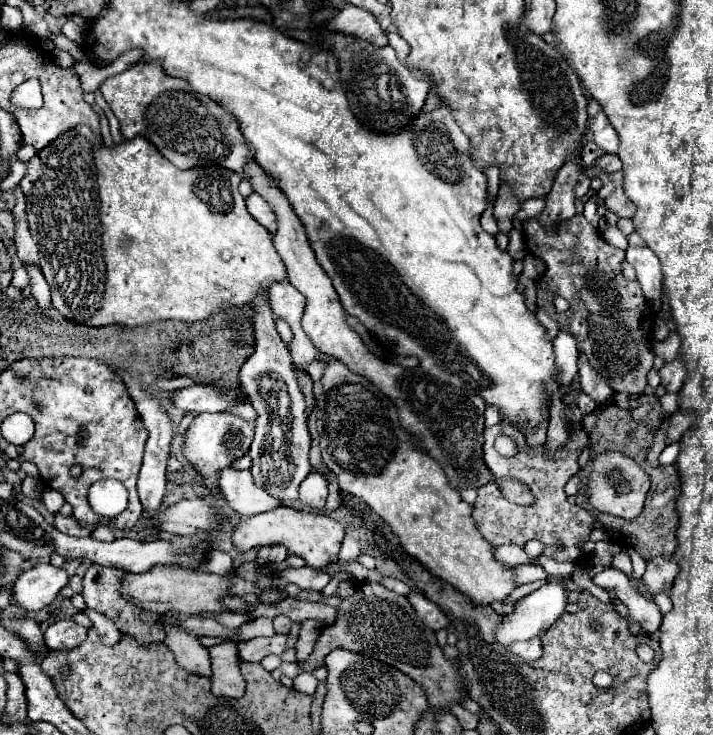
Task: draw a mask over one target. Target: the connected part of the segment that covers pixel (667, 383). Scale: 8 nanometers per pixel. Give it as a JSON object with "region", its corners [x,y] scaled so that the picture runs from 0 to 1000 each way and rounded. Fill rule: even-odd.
{"region":[[[947,488],[947,491],[935,494],[924,505],[924,510],[927,510],[927,524],[935,529],[935,535],[950,535],[955,529],[955,524],[958,524],[958,516],[964,510],[964,502],[955,494],[955,488]]]}

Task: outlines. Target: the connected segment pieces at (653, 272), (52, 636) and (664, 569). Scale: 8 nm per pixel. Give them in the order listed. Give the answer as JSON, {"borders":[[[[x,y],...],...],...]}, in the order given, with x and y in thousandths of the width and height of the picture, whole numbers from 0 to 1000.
{"borders":[[[[882,336],[879,339],[879,355],[891,363],[893,371],[893,382],[899,385],[902,401],[905,407],[913,412],[916,423],[927,423],[927,382],[930,382],[930,371],[927,371],[927,358],[921,352],[921,347],[910,339],[910,336]]],[[[80,845],[74,850],[69,850],[69,856],[63,859],[63,875],[69,883],[80,883],[80,886],[100,886],[102,880],[111,880],[116,875],[122,864],[122,856],[108,850],[105,845]]],[[[930,758],[913,761],[907,766],[905,782],[899,785],[905,807],[919,810],[919,807],[941,801],[947,782],[950,782],[950,766],[944,761],[930,761]]]]}

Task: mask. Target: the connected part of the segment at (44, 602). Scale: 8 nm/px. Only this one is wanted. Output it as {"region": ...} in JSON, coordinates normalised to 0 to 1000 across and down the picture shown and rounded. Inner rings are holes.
{"region":[[[55,766],[29,780],[18,796],[21,823],[35,831],[55,831],[66,826],[80,807],[94,796],[97,782],[91,774],[80,774],[69,766]]]}

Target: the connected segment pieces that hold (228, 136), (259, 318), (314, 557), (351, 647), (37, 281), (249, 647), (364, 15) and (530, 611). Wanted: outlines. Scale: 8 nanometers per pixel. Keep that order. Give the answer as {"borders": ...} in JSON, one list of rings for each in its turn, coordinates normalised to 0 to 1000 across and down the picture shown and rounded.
{"borders":[[[[192,83],[173,99],[147,107],[142,113],[142,127],[167,162],[175,189],[187,189],[201,181],[201,186],[251,230],[304,222],[338,235],[341,224],[355,214],[332,162],[296,132],[273,127],[262,110],[231,102],[231,97],[226,97],[226,86]]],[[[360,407],[352,420],[358,423],[358,480],[335,505],[338,529],[346,535],[352,551],[360,559],[358,597],[349,611],[355,624],[352,644],[358,660],[372,665],[377,673],[394,682],[414,682],[422,654],[439,638],[433,630],[436,595],[428,570],[428,543],[414,516],[405,475],[386,450],[377,412],[372,407]]],[[[388,690],[374,698],[363,698],[355,703],[338,703],[330,714],[327,741],[332,750],[349,750],[355,744],[372,744],[372,741],[400,741],[405,755],[425,758],[433,771],[450,774],[461,766],[464,758],[475,755],[478,736],[481,736],[481,717],[459,703],[439,695],[417,695],[408,690]]],[[[504,793],[492,812],[484,812],[473,826],[473,845],[447,859],[439,888],[419,902],[425,913],[442,913],[453,907],[453,897],[467,883],[487,883],[495,888],[518,891],[532,897],[557,913],[574,918],[585,927],[602,951],[607,965],[630,965],[635,956],[652,946],[652,932],[647,929],[644,913],[621,894],[619,880],[610,872],[607,856],[596,853],[574,818],[565,810],[557,810],[540,801],[534,793]]],[[[32,358],[32,363],[38,366],[38,371],[41,371],[41,377],[43,377],[43,399],[46,399],[46,404],[55,410],[55,415],[60,418],[72,418],[72,401],[69,401],[69,388],[66,388],[66,382],[63,382],[63,377],[60,377],[60,371],[58,371],[58,366],[52,366],[49,361],[38,361],[38,358]]],[[[383,864],[383,867],[358,867],[352,872],[332,875],[335,894],[341,899],[366,899],[374,891],[394,891],[403,883],[403,864]]],[[[498,7],[478,10],[473,23],[461,29],[459,39],[501,48],[523,61],[543,61],[543,45],[534,39],[526,20],[512,12],[504,12]]],[[[767,790],[762,799],[753,804],[736,810],[719,823],[719,831],[705,839],[705,848],[694,859],[694,869],[705,878],[714,880],[722,891],[728,891],[736,899],[753,899],[762,891],[762,880],[756,878],[759,864],[792,834],[795,823],[795,801],[790,790]]]]}

